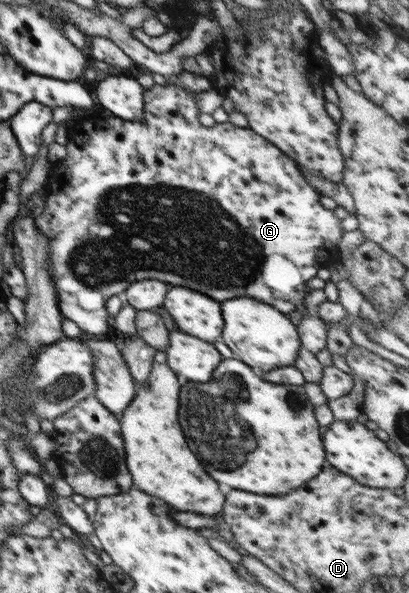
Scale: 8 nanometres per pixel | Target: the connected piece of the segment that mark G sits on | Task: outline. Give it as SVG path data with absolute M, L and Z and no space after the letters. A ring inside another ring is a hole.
M155 84L150 89L146 89L144 94L144 108L142 113L142 120L138 121L130 121L130 120L121 120L116 116L104 114L100 115L97 120L87 120L86 118L80 118L76 120L73 125L67 130L69 141L65 145L67 150L67 155L64 159L60 159L56 163L52 164L52 169L50 171L51 177L48 179L50 182L44 187L46 192L46 208L43 211L35 216L35 226L36 228L46 236L48 239L48 260L49 260L49 269L51 274L52 282L54 283L56 294L58 297L58 306L60 312L63 313L65 318L69 318L72 320L78 328L82 332L87 332L90 335L112 335L112 327L108 325L108 311L106 311L106 301L111 296L122 296L125 290L132 284L134 281L138 280L146 280L146 278L150 278L150 280L160 280L160 282L170 282L170 284L174 284L174 286L184 286L184 288L190 288L190 290L196 290L196 292L202 292L202 294L208 294L210 298L214 298L214 300L218 300L218 302L224 302L224 300L232 300L232 298L238 298L238 296L250 296L250 298L256 298L256 300L260 300L260 302L264 302L264 304L269 304L274 308L277 308L280 312L283 312L285 315L289 315L294 310L284 310L284 308L294 308L294 306L303 306L304 296L307 294L307 284L308 280L312 280L316 274L318 274L318 270L320 268L324 268L327 266L328 260L330 260L330 256L332 256L332 252L334 252L334 248L339 243L342 238L344 231L342 230L341 220L334 215L334 210L326 209L322 204L320 204L320 195L314 190L315 188L305 179L305 176L300 172L300 168L297 166L297 163L293 161L285 152L282 152L282 149L279 149L277 146L274 146L270 141L265 140L262 136L259 136L256 132L253 132L249 127L248 128L238 128L238 126L234 126L230 122L224 122L224 124L217 124L212 126L212 128L206 128L206 126L202 126L199 121L199 108L197 104L197 99L190 92L186 92L182 87L169 84L168 86L160 86ZM102 146L104 146L104 150L108 148L110 152L108 154L112 154L112 156L102 156ZM260 286L262 288L266 288L266 292L276 292L276 306L274 306L274 294L258 294L260 292Z

